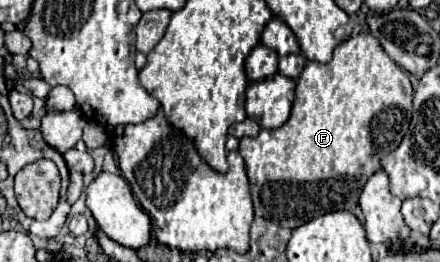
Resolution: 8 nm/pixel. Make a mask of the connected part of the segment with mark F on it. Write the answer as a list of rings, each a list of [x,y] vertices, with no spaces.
[[[359,32],[357,36],[351,36],[349,40],[341,42],[335,52],[333,52],[333,60],[327,62],[327,64],[319,64],[319,62],[309,62],[299,80],[297,80],[297,96],[295,96],[295,102],[293,102],[293,110],[291,110],[291,116],[289,120],[281,126],[281,128],[275,128],[275,130],[261,130],[257,138],[249,138],[245,136],[239,144],[239,154],[243,156],[245,160],[245,168],[247,168],[247,176],[249,176],[249,184],[251,184],[251,196],[253,196],[253,206],[255,206],[255,216],[259,218],[267,218],[267,220],[273,220],[281,226],[287,226],[287,228],[297,228],[305,222],[309,222],[311,218],[317,218],[321,214],[327,214],[327,212],[335,212],[335,210],[351,210],[357,206],[357,198],[361,194],[361,188],[365,186],[369,174],[375,174],[381,166],[379,166],[379,160],[393,152],[405,132],[409,130],[409,122],[411,122],[411,114],[413,114],[413,106],[411,106],[411,100],[413,100],[413,88],[411,88],[411,80],[409,76],[405,74],[405,70],[401,66],[397,66],[383,50],[383,46],[377,42],[377,38],[371,34],[371,32]]]

